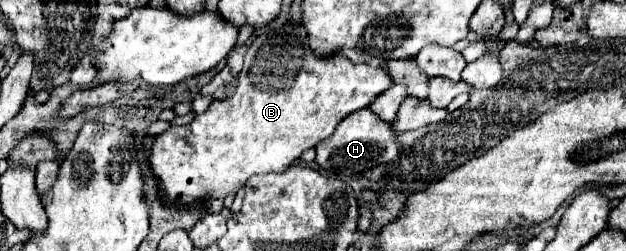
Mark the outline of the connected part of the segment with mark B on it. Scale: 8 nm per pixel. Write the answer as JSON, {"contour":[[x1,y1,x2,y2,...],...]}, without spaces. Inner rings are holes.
{"contour":[[301,24,291,26,289,32,277,30,275,34,259,34,245,54,245,64,233,98,213,102,203,114,195,116,191,124,171,126,153,140,149,164,159,180,159,194,163,202,173,208,205,206,209,212,221,212,225,196,237,194,253,174,283,172,307,148,313,148,317,142,333,134,333,128,337,128,349,112,367,108,375,96,389,86,389,76,385,76,383,68,353,64,343,56,329,56,329,60,315,58,309,52]]}

